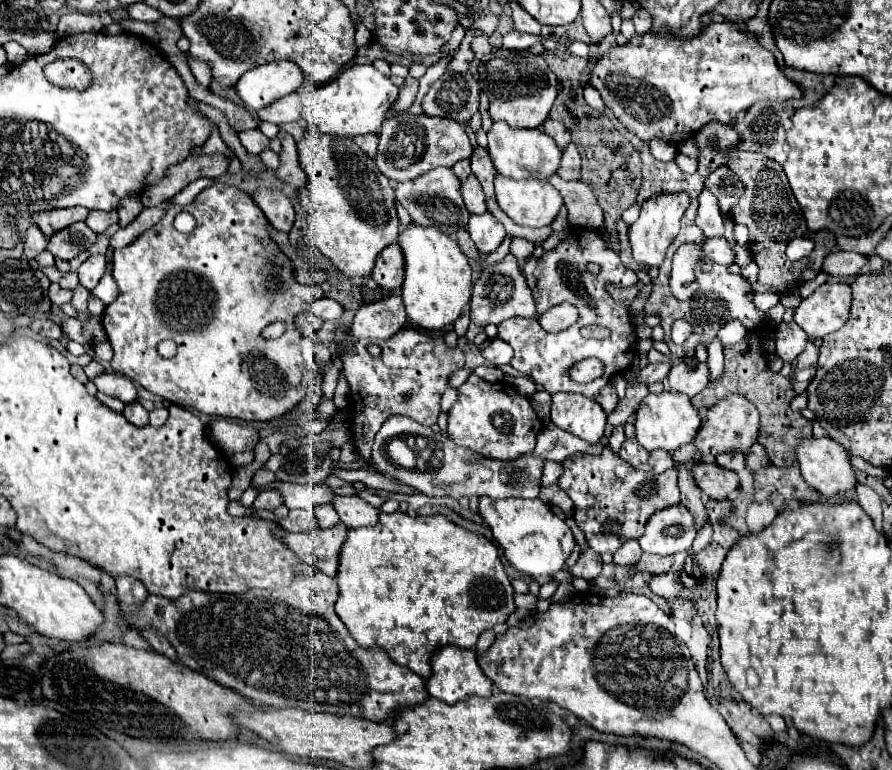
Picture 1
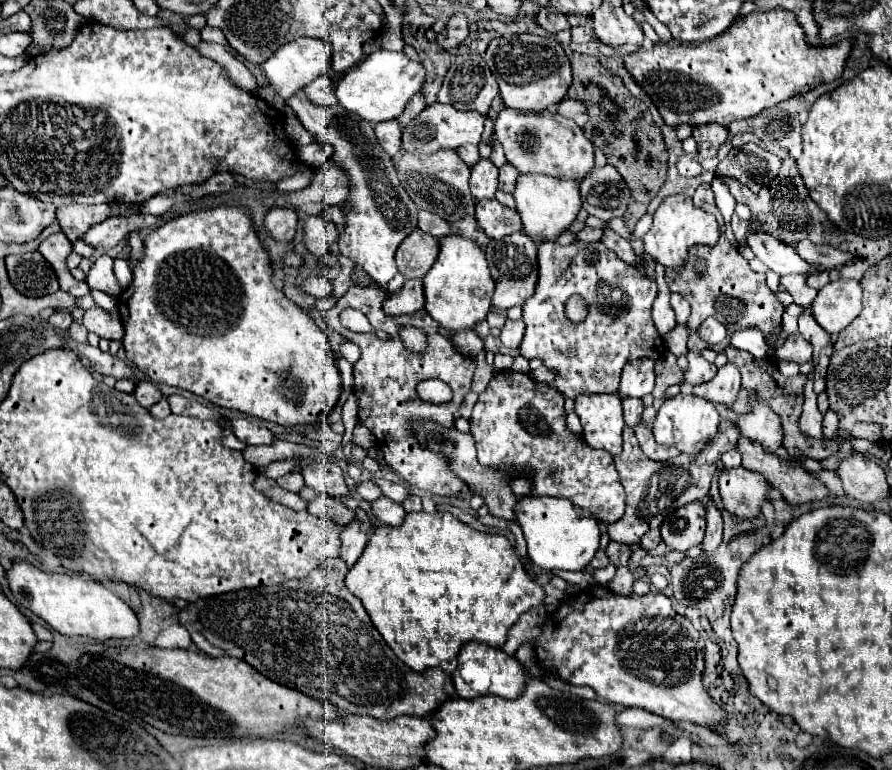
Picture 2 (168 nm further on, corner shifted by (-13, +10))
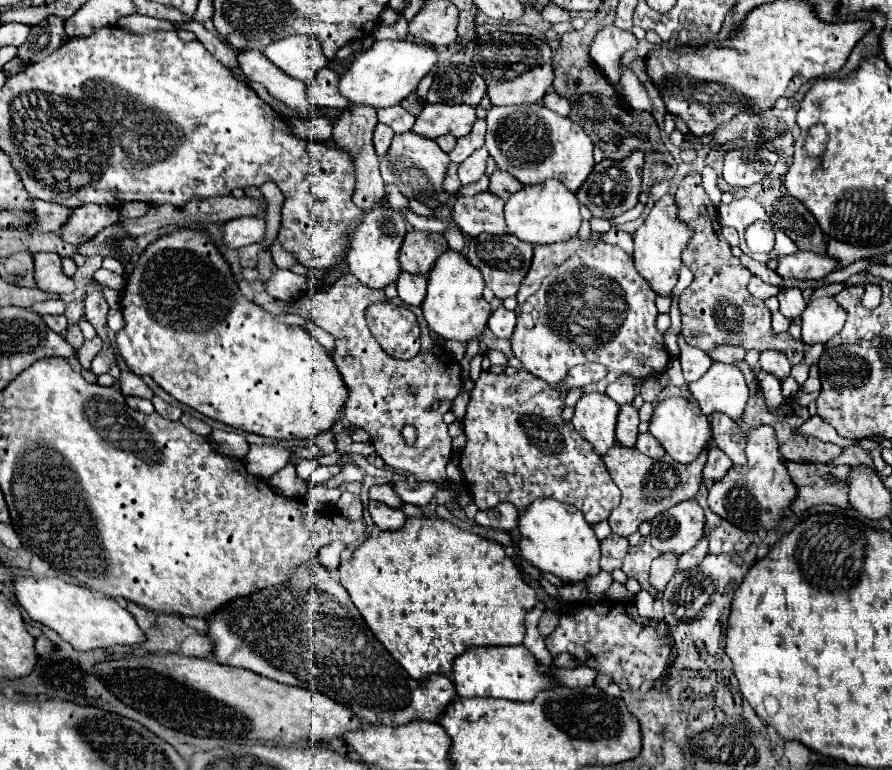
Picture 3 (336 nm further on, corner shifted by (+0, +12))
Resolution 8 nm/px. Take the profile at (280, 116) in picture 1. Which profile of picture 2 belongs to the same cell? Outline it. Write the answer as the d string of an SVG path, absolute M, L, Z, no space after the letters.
M322 74L312 84L308 84L304 88L304 94L306 94L308 100L312 100L312 102L316 102L320 106L330 106L330 104L336 104L338 102L334 98L334 82L326 74Z

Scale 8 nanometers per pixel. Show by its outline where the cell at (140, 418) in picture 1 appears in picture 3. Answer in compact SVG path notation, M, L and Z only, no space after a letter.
M125 370L119 376L119 388L123 392L123 396L137 396L137 398L153 398L151 388L133 372Z

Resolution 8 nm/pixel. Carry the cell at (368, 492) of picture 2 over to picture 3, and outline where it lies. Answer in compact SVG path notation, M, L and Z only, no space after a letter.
M375 484L369 488L369 498L371 500L379 500L391 508L399 508L403 502L401 498L393 492L393 488L389 484Z

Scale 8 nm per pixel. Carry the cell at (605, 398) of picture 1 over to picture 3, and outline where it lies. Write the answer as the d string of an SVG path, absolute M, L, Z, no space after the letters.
M625 404L619 408L619 418L617 418L617 440L623 446L633 446L633 440L637 440L637 424L639 424L639 414L631 404Z

